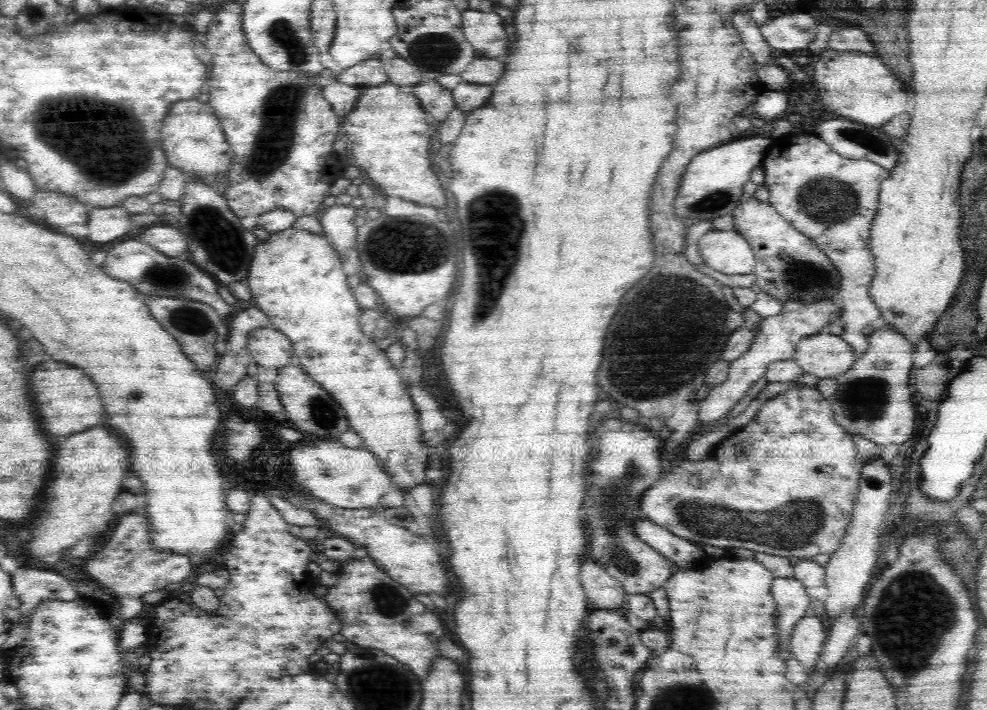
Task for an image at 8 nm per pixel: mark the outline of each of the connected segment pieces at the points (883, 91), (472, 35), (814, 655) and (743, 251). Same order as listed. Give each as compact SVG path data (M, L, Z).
M832 48L820 51L820 60L814 62L814 82L820 100L838 117L849 118L868 126L880 127L898 114L911 112L915 106L913 91L906 79L898 78L884 64L878 54L840 52Z
M466 9L461 29L465 39L486 58L496 58L508 48L508 34L504 32L502 18L494 11Z
M812 612L796 622L794 632L789 640L788 650L792 652L793 658L796 658L804 666L807 674L812 672L820 659L821 650L827 637L828 631L822 620Z
M711 229L703 234L697 245L705 264L726 275L754 272L756 257L750 243L736 230Z

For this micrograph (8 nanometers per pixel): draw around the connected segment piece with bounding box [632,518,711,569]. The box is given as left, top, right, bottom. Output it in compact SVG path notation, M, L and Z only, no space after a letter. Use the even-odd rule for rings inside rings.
M638 519L633 522L633 533L648 546L662 553L669 561L674 562L676 568L692 569L703 567L711 560L702 546L690 542L685 538L672 534L662 525Z

